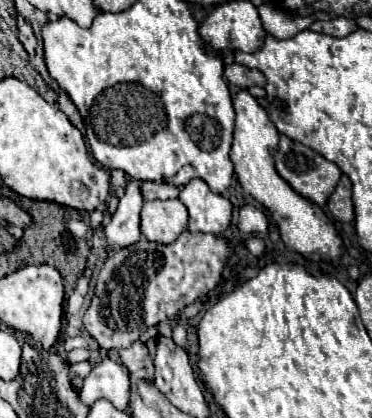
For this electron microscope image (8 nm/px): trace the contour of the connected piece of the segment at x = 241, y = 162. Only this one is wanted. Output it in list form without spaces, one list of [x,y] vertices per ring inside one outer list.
[[[241,90],[235,96],[233,108],[237,118],[235,118],[235,132],[233,132],[233,146],[231,146],[231,162],[235,166],[235,174],[239,178],[241,188],[269,210],[287,250],[297,252],[307,260],[321,258],[321,262],[331,262],[341,258],[343,240],[335,230],[333,220],[323,212],[321,206],[299,196],[277,174],[273,154],[279,146],[279,132],[275,124],[269,120],[267,112],[257,104],[257,100],[247,90]]]

